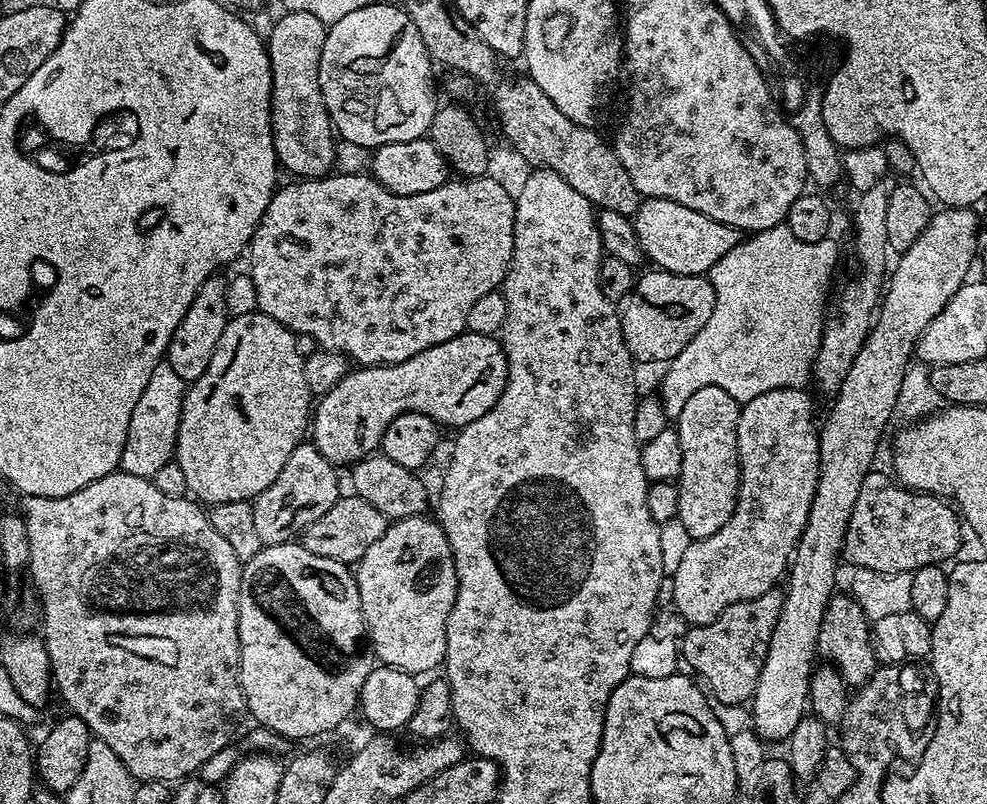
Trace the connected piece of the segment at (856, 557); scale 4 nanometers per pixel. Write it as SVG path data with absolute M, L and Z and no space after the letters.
M869 472L862 482L862 490L858 490L858 502L854 502L844 535L843 559L847 563L849 560L852 568L911 573L922 566L951 561L951 556L960 548L962 520L957 509L939 496L914 492L894 482L893 477L885 472Z

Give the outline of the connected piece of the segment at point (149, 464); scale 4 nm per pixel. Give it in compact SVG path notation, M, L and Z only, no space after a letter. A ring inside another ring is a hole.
M167 362L154 366L154 374L150 374L150 382L146 382L146 390L142 390L138 406L134 406L134 414L130 414L126 446L120 459L120 468L123 471L151 478L161 466L173 463L185 391L186 382L178 378L174 366Z

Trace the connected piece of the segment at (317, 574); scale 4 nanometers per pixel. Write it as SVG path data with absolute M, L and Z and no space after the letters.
M303 543L270 544L261 547L254 558L250 558L240 570L240 605L238 606L238 642L240 643L240 685L244 695L246 712L256 719L255 723L262 728L275 732L277 737L288 740L308 740L311 736L320 736L323 732L332 732L351 712L357 711L360 702L362 682L366 682L366 674L374 667L374 656L366 647L366 625L364 611L360 605L360 595L355 575L349 565L334 562L334 558L322 558L318 554L310 554Z

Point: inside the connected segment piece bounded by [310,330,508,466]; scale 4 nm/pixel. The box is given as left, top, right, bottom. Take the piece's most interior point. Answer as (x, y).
(454, 383)

